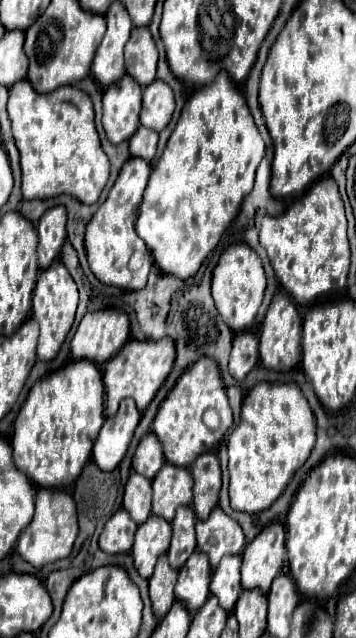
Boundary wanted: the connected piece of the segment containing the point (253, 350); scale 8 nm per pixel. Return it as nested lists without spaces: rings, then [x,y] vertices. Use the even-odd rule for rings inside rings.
[[[238,333],[230,355],[230,375],[242,381],[258,363],[258,337],[254,333]]]

